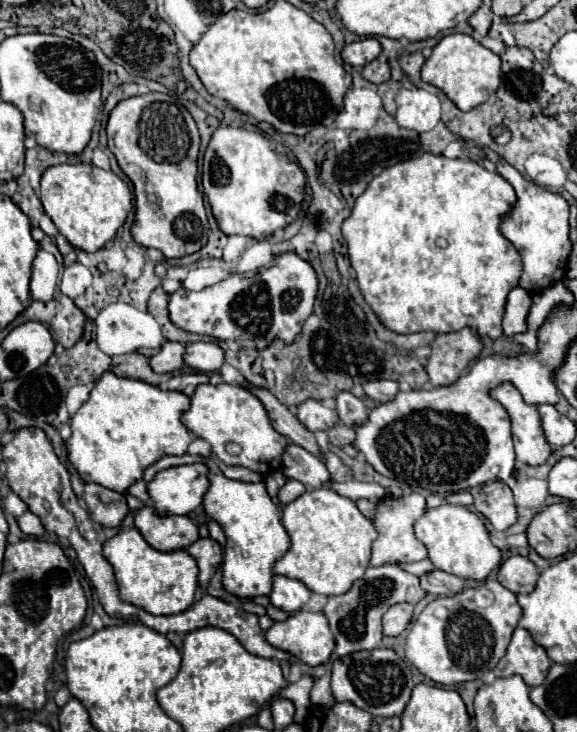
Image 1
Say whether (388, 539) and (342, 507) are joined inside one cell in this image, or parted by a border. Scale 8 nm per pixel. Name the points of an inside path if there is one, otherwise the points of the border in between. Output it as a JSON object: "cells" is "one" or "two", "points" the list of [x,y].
{"cells":"two","points":[[370,565],[372,556],[372,543],[376,540],[376,537],[378,537],[378,532],[376,531],[374,521]]}

